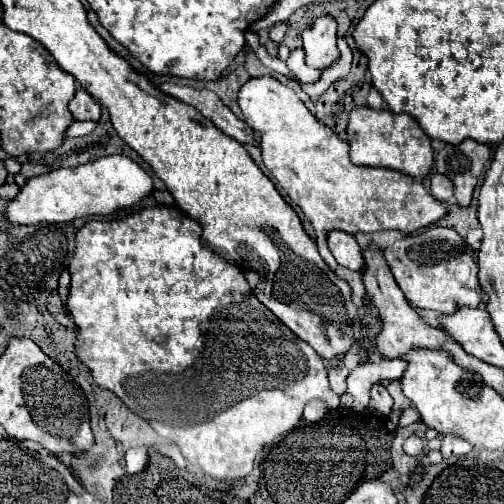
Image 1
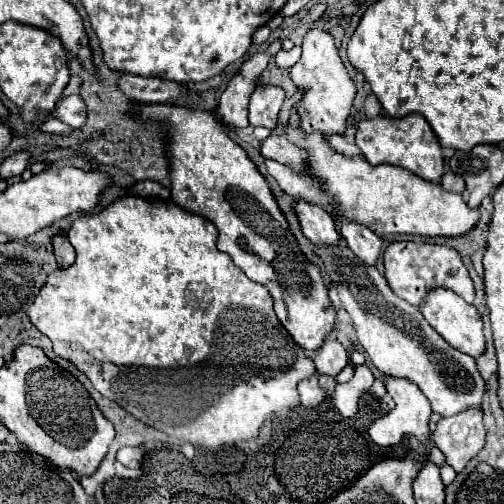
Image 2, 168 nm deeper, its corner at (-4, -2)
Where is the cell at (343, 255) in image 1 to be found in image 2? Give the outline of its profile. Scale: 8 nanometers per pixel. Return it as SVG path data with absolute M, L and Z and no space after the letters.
M303 199L295 201L291 209L299 219L303 235L311 243L339 243L339 233L335 231L335 223L327 211Z

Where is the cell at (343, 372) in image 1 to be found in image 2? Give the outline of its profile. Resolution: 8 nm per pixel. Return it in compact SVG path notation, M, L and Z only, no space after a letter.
M327 335L323 345L311 357L317 375L331 375L335 377L347 365L347 351L335 339L335 335Z

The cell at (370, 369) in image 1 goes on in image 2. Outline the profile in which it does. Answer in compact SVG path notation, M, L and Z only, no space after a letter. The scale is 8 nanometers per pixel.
M317 377L303 379L303 381L297 385L297 391L299 391L301 405L305 405L305 407L315 407L315 405L319 405L319 403L323 401L323 389L319 387Z

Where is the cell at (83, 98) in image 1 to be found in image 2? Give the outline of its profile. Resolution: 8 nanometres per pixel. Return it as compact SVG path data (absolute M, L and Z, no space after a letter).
M69 95L69 97L63 97L55 109L51 111L51 117L63 121L65 125L69 127L81 127L85 123L85 115L87 115L87 109L85 109L85 101L79 97L79 95Z

